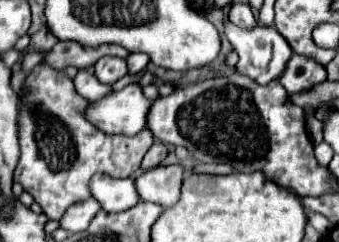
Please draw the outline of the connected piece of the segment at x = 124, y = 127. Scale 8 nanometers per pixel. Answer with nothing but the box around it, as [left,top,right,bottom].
[84,84,152,136]

